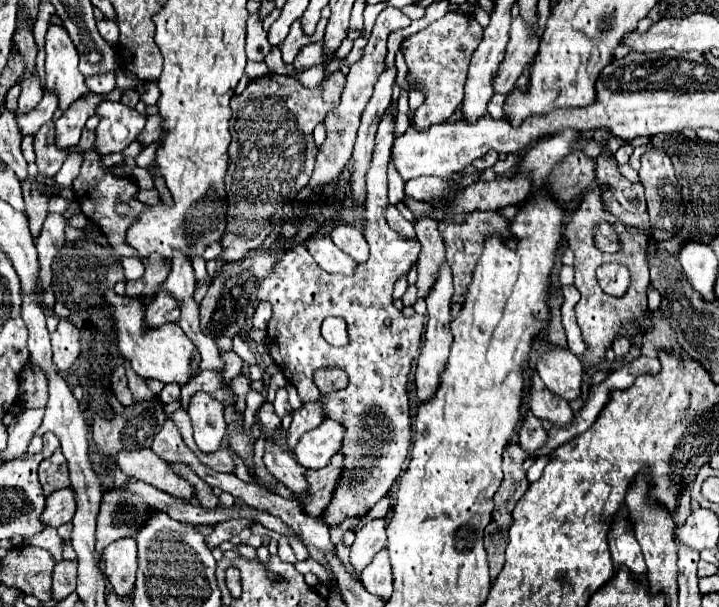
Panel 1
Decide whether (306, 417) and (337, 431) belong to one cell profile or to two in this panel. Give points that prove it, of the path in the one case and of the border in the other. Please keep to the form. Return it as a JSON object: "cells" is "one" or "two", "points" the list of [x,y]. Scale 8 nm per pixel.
{"cells":"two","points":[[292,451],[307,432],[320,426],[321,422],[326,420],[326,418]]}

